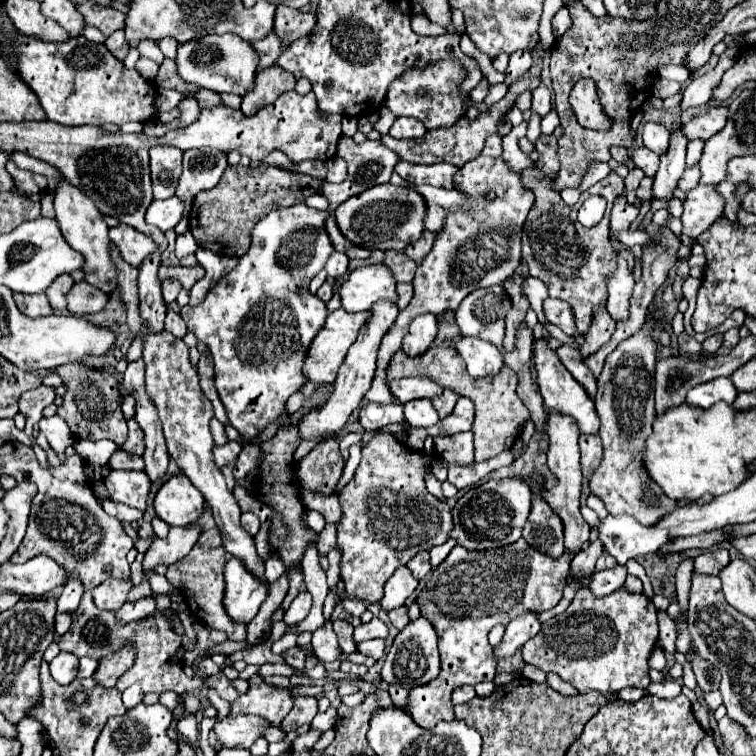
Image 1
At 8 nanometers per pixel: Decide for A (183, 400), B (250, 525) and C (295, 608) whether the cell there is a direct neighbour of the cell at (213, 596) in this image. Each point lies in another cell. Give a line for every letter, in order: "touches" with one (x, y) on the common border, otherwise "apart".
A: touches (221, 539)
B: apart
C: apart

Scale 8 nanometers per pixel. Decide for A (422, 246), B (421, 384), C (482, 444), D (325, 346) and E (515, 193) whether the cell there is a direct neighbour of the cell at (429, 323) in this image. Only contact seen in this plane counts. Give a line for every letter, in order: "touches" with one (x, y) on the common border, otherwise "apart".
A: apart
B: apart
C: touches (417, 355)
D: apart
E: touches (412, 320)

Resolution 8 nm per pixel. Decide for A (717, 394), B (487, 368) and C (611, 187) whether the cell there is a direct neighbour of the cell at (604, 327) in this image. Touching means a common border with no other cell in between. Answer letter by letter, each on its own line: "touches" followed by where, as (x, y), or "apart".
A: apart
B: apart
C: touches (592, 318)

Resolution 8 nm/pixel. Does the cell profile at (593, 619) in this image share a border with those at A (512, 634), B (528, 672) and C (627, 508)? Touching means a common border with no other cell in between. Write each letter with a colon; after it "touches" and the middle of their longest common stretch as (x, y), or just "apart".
A: touches (532, 636)
B: touches (537, 667)
C: apart

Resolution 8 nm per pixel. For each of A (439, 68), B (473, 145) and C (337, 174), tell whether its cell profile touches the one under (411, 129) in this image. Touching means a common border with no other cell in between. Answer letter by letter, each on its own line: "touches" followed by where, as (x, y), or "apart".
A: touches (414, 119)
B: touches (406, 138)
C: apart

